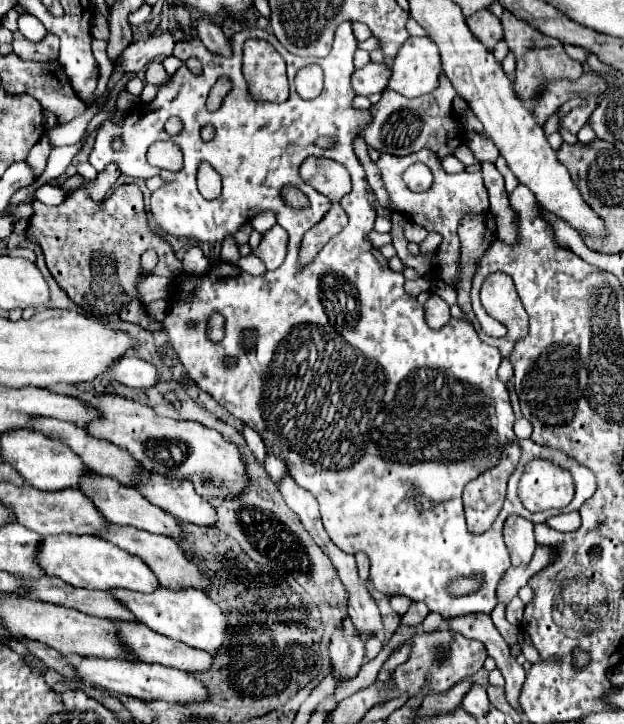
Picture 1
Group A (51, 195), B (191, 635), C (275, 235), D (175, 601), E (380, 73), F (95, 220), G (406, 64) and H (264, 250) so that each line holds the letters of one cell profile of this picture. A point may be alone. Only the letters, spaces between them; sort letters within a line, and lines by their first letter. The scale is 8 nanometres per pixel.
A
B D
C H
E
F
G

